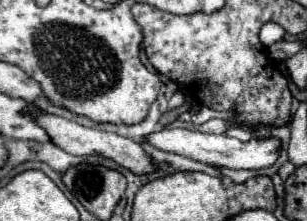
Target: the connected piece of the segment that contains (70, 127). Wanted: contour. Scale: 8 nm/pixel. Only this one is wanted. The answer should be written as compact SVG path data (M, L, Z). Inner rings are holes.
M47 111L43 113L43 117L39 117L39 121L43 121L43 129L47 129L47 135L51 137L51 141L55 145L59 145L63 151L71 153L71 155L101 155L101 157L109 157L115 163L123 165L125 169L129 169L129 171L133 171L137 175L151 173L155 169L151 157L147 157L145 151L141 149L141 145L131 141L131 139L119 137L115 133L105 133L105 131L93 129L93 127L83 127L83 125L79 125L75 121L69 121L69 119L59 117L59 115L51 115Z

